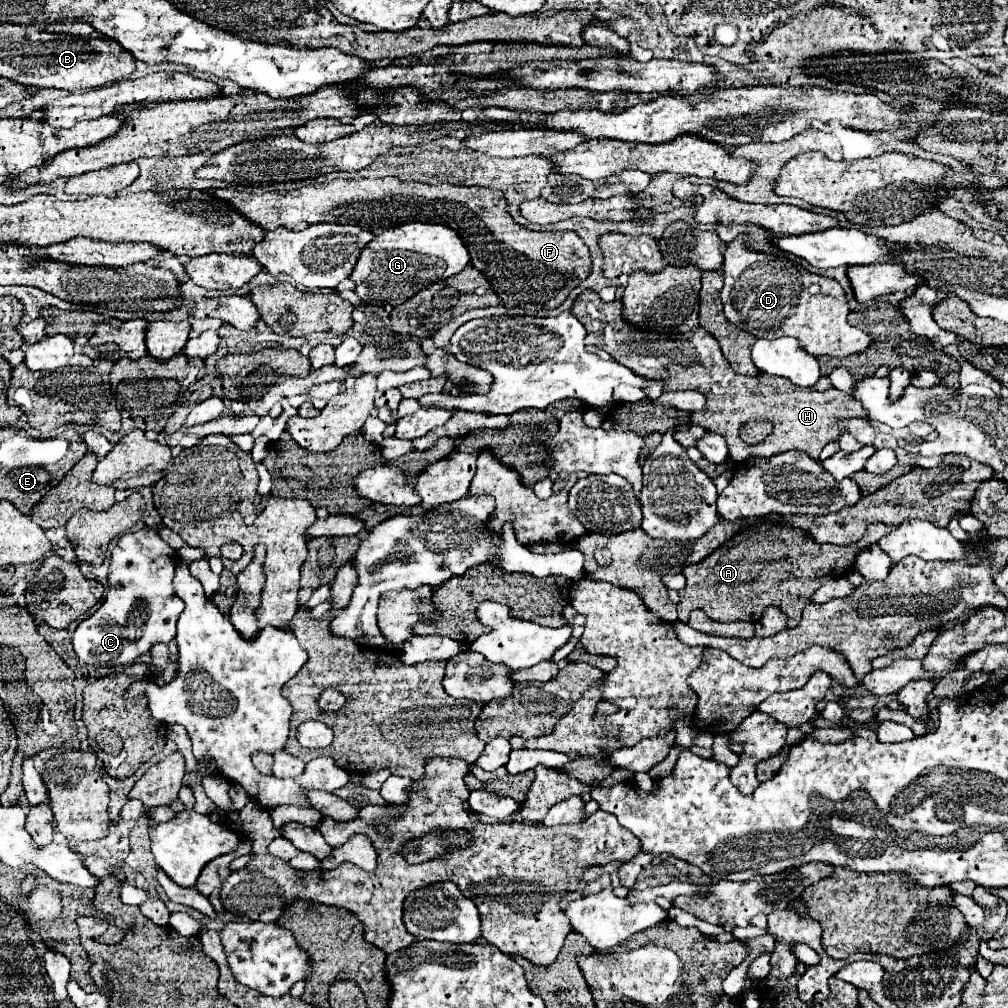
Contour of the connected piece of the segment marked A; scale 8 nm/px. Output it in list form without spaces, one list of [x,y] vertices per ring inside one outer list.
[[[763,518],[755,526],[747,526],[737,532],[737,538],[719,546],[703,562],[683,568],[687,578],[685,590],[679,592],[681,602],[677,604],[679,620],[687,622],[691,608],[703,608],[705,614],[717,622],[747,620],[757,622],[761,610],[769,604],[779,606],[787,612],[787,626],[795,628],[801,622],[801,612],[809,602],[811,594],[823,586],[829,578],[845,576],[855,566],[855,556],[861,544],[875,544],[875,540],[893,530],[893,526],[871,524],[867,534],[849,546],[819,544],[807,530],[795,530],[793,526],[783,526],[779,518]]]

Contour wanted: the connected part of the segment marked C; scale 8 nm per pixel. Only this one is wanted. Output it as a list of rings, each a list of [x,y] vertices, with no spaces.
[[[143,528],[131,534],[123,534],[111,554],[111,568],[108,574],[108,594],[101,608],[91,614],[89,618],[81,620],[79,626],[73,632],[73,648],[75,654],[81,662],[93,666],[93,668],[103,668],[103,666],[127,666],[133,664],[141,654],[147,654],[149,648],[155,642],[169,642],[175,638],[175,622],[179,614],[183,612],[183,600],[175,596],[171,580],[173,572],[179,564],[177,552],[159,538],[155,528]]]

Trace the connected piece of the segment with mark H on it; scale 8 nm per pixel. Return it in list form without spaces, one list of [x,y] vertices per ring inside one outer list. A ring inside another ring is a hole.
[[[583,290],[573,302],[571,314],[577,316],[579,322],[585,326],[587,346],[607,350],[617,362],[643,378],[665,378],[665,390],[699,390],[701,394],[705,394],[707,406],[700,412],[692,413],[690,422],[703,426],[709,432],[721,434],[727,440],[733,462],[743,462],[751,456],[773,456],[787,450],[801,450],[807,452],[811,458],[819,458],[823,446],[837,440],[839,432],[845,430],[837,424],[837,420],[867,418],[859,402],[837,388],[821,392],[815,388],[799,388],[787,378],[775,378],[769,374],[743,376],[733,372],[715,336],[701,328],[687,332],[685,336],[681,336],[681,340],[651,340],[645,336],[643,330],[631,326],[631,322],[623,318],[621,300],[603,302],[599,292],[595,290]],[[575,306],[579,306],[579,314],[575,314]],[[751,418],[765,418],[773,426],[773,432],[757,446],[747,446],[741,440],[741,428]]]

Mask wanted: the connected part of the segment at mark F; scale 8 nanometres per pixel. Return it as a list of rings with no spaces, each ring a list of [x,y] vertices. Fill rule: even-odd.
[[[389,176],[373,180],[333,180],[327,184],[265,194],[239,192],[235,188],[211,190],[211,194],[231,202],[235,210],[265,230],[287,226],[297,232],[319,222],[355,224],[373,234],[413,220],[451,226],[463,238],[471,264],[489,278],[501,304],[507,308],[519,306],[529,316],[545,316],[545,312],[557,308],[591,272],[589,250],[575,232],[527,230],[507,212],[503,192],[485,186],[455,186],[447,182],[433,186],[423,182],[403,182]]]

